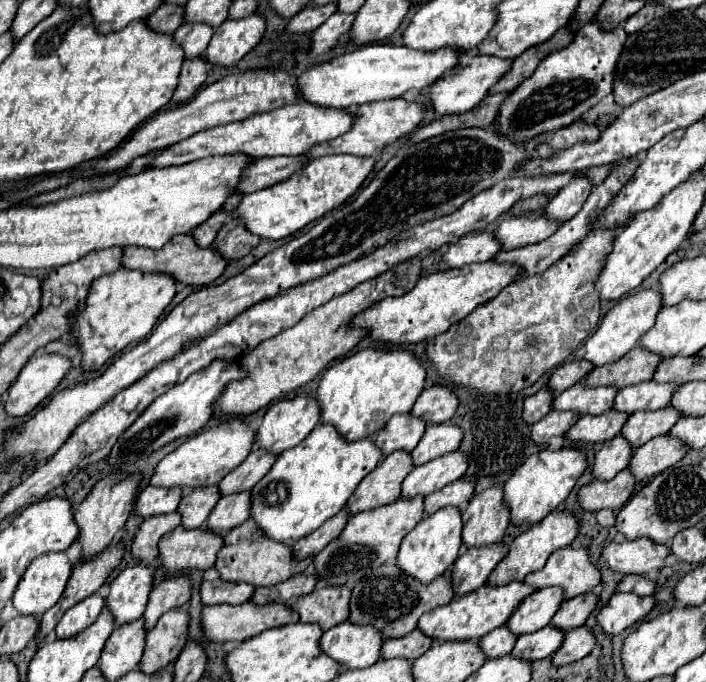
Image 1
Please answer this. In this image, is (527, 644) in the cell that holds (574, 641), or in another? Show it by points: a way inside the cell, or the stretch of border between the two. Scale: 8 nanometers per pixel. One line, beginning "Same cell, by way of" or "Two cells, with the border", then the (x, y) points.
Two cells, with the border (550, 658), (553, 655), (553, 652), (556, 652), (557, 648), (560, 648), (560, 645), (562, 644), (562, 641), (565, 637), (565, 632)

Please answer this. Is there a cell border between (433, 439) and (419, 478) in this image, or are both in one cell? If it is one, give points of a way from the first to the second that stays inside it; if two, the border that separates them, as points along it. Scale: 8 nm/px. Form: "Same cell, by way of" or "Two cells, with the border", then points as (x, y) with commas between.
Two cells, with the border (415, 466), (425, 465), (428, 461), (436, 459), (436, 457), (441, 457), (457, 450)

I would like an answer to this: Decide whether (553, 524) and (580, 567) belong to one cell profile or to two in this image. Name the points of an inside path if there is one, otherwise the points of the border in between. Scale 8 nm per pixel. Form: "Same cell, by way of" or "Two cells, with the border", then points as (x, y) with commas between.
Two cells, with the border (528, 575), (530, 573), (535, 573), (536, 571), (541, 571), (544, 568), (544, 565), (546, 564), (548, 557), (554, 551), (574, 545)

